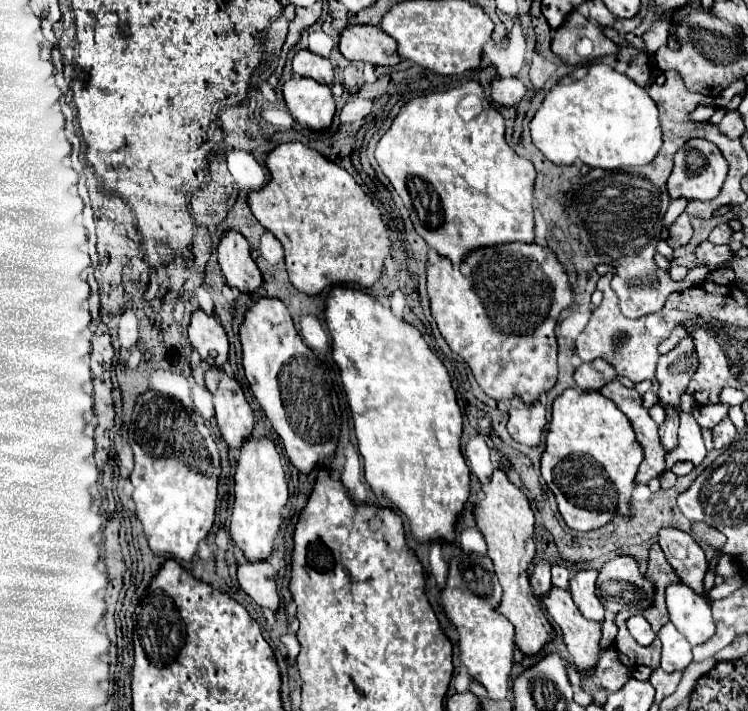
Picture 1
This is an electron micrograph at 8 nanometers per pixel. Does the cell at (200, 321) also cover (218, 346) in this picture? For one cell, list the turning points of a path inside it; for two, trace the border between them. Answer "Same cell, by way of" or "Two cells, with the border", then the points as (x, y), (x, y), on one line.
Same cell, by way of (207, 335)

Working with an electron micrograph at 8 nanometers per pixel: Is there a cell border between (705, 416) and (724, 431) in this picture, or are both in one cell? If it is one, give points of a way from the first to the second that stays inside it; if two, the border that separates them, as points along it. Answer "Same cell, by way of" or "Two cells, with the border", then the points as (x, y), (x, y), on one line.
Two cells, with the border (712, 430), (720, 421), (722, 421), (722, 419), (724, 419), (724, 417), (728, 416)

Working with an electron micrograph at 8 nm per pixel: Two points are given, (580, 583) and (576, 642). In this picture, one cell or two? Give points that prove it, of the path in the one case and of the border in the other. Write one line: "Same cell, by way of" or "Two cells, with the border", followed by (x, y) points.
Two cells, with the border (569, 590), (572, 599), (574, 600), (574, 603), (582, 612), (582, 615), (586, 617), (586, 619), (591, 619), (595, 622), (600, 622)

